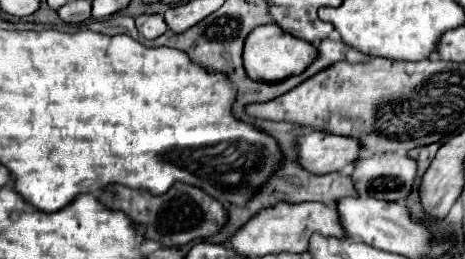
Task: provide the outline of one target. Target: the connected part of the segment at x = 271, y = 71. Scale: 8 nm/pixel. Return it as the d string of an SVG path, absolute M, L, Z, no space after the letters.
M275 23L261 25L249 33L243 49L243 65L253 81L283 81L291 75L301 75L317 59L317 47L281 31Z

